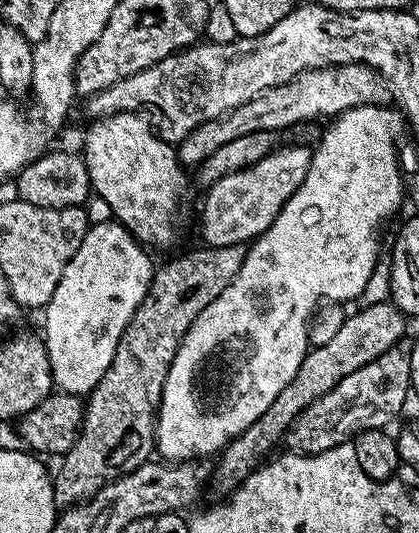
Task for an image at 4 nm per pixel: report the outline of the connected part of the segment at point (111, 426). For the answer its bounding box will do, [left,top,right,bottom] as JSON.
[53,244,246,510]

